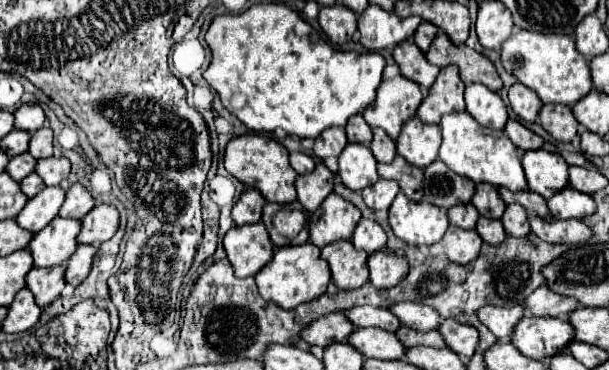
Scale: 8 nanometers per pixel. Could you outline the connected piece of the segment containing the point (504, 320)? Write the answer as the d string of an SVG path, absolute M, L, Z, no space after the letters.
M484 306L480 308L480 322L488 326L488 330L500 338L500 340L510 340L514 334L516 324L524 316L524 306L510 306L510 308L498 308L498 306Z

